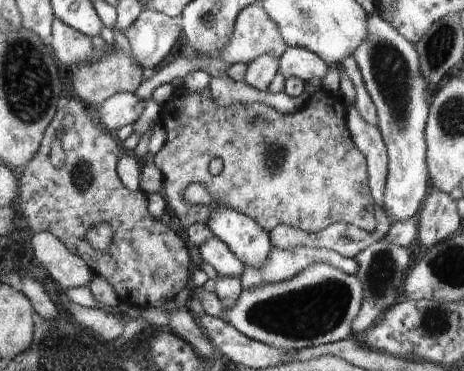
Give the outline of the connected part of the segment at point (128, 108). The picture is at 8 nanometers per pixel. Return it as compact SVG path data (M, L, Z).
M118 92L109 97L98 111L98 122L111 134L128 123L134 124L142 115L144 102L130 92Z

